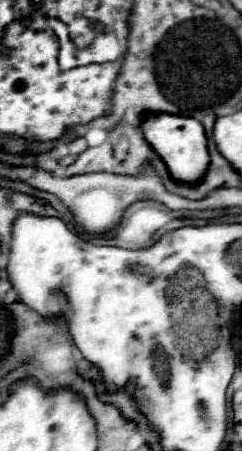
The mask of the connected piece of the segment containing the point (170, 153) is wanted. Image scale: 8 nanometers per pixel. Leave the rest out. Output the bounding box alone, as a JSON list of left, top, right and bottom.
[142,116,210,186]

